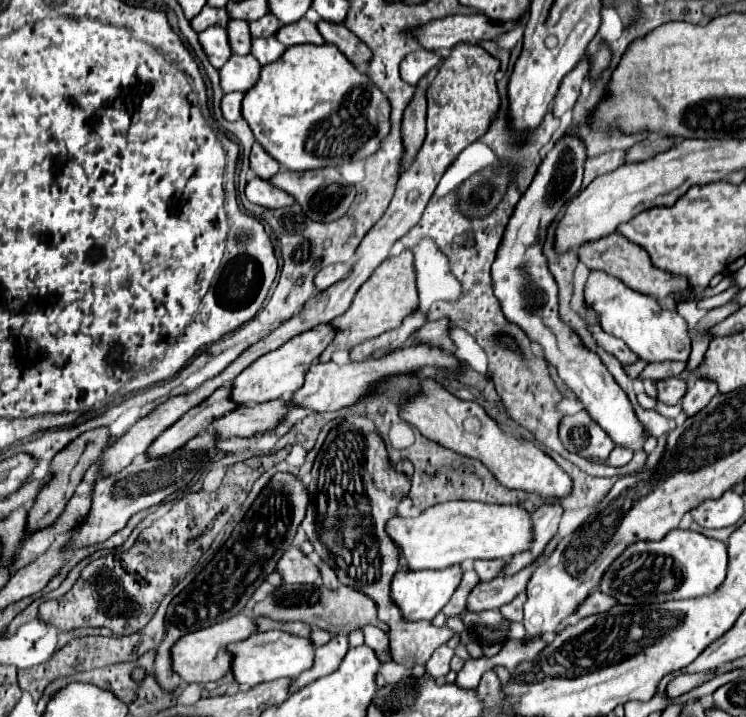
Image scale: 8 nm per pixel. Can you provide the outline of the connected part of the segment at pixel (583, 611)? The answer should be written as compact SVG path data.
M594 590L582 604L580 608L576 610L576 616L578 618L584 618L588 614L600 614L600 612L608 612L612 606L616 606L618 600L610 594L604 594L600 590Z

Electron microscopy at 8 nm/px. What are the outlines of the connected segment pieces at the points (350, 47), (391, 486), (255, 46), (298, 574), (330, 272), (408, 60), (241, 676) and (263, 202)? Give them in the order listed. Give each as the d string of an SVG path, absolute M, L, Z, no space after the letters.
M318 20L316 26L318 26L322 38L324 38L328 44L334 44L352 64L368 62L368 56L370 56L368 46L364 46L364 42L360 42L344 24Z
M350 418L340 420L328 432L314 460L312 486L308 486L310 504L302 528L318 556L334 568L338 580L368 594L376 602L378 618L390 626L392 660L412 668L416 664L426 664L432 652L448 644L456 632L448 626L438 628L430 622L404 622L396 606L392 606L392 598L388 598L390 580L400 568L400 560L384 526L396 516L396 506L408 490L410 478L390 464L382 436L358 428Z
M254 38L252 40L252 50L250 54L264 66L268 62L274 62L276 58L280 58L280 54L284 52L284 46L280 42L276 42L276 38Z
M294 546L282 554L276 570L288 584L316 584L320 578L318 566Z
M352 262L326 266L326 268L322 268L322 270L314 276L314 286L316 286L318 290L324 290L324 288L332 286L334 282L338 282L340 278L344 278L344 276L350 272L350 268L352 268Z
M420 48L412 54L408 54L402 64L400 64L400 74L408 84L416 84L426 72L430 72L432 68L436 68L442 62L442 58L426 48Z
M278 630L258 632L252 638L240 642L238 646L232 646L232 654L236 654L236 658L232 660L232 672L236 682L244 688L252 688L278 678L296 678L298 674L314 666L314 648L316 646L310 638L300 638Z
M262 178L248 180L246 198L264 208L282 208L282 206L290 206L294 202L290 194L272 186L268 180L262 180Z

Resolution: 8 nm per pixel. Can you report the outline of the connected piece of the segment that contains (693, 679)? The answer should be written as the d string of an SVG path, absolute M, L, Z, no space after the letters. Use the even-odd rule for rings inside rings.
M708 670L708 672L700 672L700 674L682 674L682 676L676 676L676 678L672 678L668 682L666 692L668 692L670 698L680 698L682 694L690 692L692 688L698 688L704 682L708 682L714 674L716 674L716 670Z

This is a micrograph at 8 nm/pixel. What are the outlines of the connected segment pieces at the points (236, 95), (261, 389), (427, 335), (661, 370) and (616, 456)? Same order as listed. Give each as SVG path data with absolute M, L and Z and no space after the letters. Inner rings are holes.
M230 92L230 94L224 94L222 96L220 108L222 108L222 114L224 114L224 118L228 122L236 122L236 120L242 118L242 114L240 114L242 96L244 96L244 92Z
M330 324L316 326L308 332L302 332L288 342L284 342L280 348L260 356L256 362L252 362L246 370L242 370L234 380L230 388L230 400L236 404L252 404L252 402L266 402L266 400L286 400L288 394L298 390L304 384L304 372L298 370L298 364L314 364L320 352L330 344L334 338L334 328Z
M440 318L436 322L426 322L426 326L418 328L414 332L416 336L416 344L428 344L428 346L436 346L448 352L456 352L456 344L450 338L450 320L448 318Z
M662 362L662 364L648 364L642 374L638 376L638 380L664 380L664 378L672 378L678 376L680 372L684 372L686 362Z
M616 446L616 448L610 452L610 456L604 460L604 464L608 464L608 466L624 466L624 464L628 464L630 460L632 460L632 452Z

